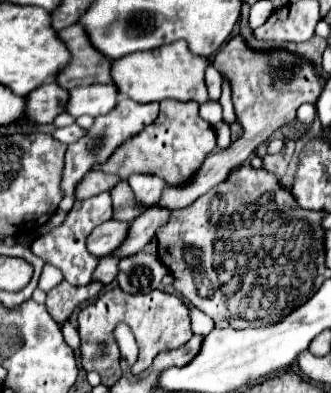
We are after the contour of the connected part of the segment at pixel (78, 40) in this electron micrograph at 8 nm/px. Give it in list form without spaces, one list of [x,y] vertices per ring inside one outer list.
[[[70,25],[56,33],[58,39],[70,51],[70,63],[58,71],[56,83],[62,89],[72,89],[76,85],[88,83],[112,83],[110,79],[110,59],[100,55],[88,41],[88,35],[80,25]]]

